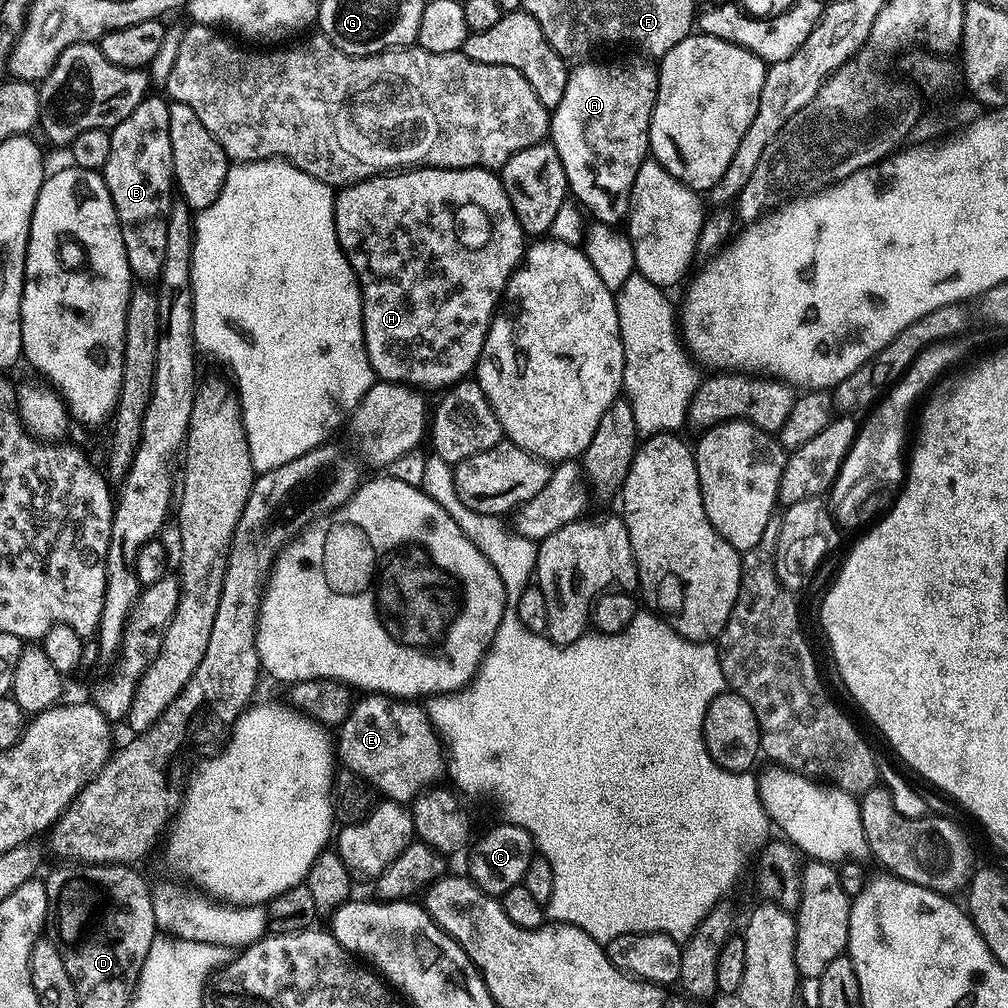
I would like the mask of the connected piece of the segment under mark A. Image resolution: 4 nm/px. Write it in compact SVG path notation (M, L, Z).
M592 62L577 65L568 73L562 102L550 112L550 143L558 150L558 158L562 158L569 193L588 212L592 211L599 223L616 226L629 215L635 175L650 152L648 131L656 101L658 72L644 64L637 68L607 68L604 64L588 63Z

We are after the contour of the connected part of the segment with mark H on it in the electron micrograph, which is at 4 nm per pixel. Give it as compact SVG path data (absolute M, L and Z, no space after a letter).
M413 167L411 170L396 170L391 174L372 174L356 184L341 187L335 193L336 237L340 248L348 256L350 266L360 281L360 294L364 298L364 345L372 363L373 373L381 381L415 386L420 390L428 388L447 389L465 379L480 361L484 339L492 317L501 307L508 279L520 266L526 251L526 233L520 229L518 218L510 206L510 198L495 171L487 168L426 168Z

